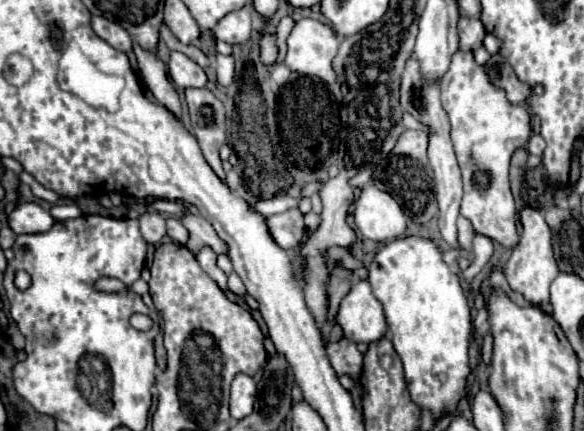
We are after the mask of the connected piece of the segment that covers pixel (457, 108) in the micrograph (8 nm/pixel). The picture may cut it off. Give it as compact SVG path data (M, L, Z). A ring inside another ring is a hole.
M456 52L452 56L450 70L440 84L440 98L450 118L450 136L464 178L460 214L472 222L476 234L484 234L506 248L516 248L520 236L516 230L516 206L510 192L508 168L514 150L522 148L532 134L528 110L506 104L506 96L486 80L486 72L474 62L472 52ZM478 174L486 176L484 186L478 184Z

